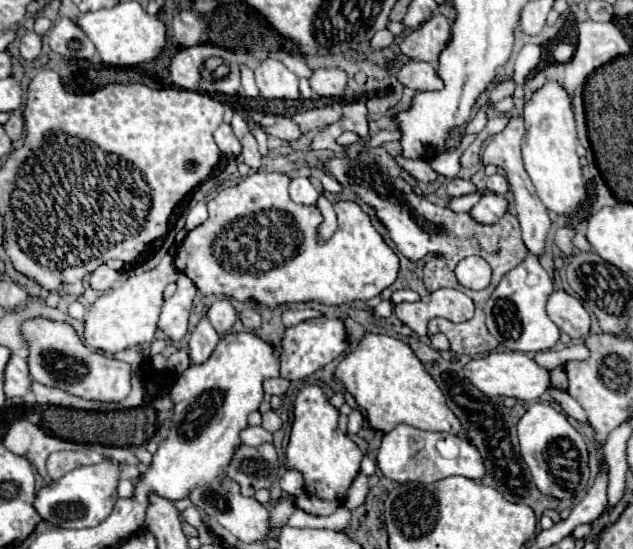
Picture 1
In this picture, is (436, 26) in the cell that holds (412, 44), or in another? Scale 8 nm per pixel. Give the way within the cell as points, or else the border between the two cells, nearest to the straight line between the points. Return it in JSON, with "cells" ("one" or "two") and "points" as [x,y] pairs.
{"cells":"one","points":[[427,37]]}

